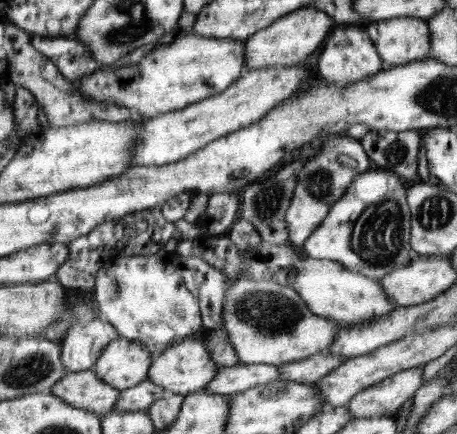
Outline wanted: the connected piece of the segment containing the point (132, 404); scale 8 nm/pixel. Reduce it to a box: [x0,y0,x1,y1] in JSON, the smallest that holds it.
[114,379,166,411]

